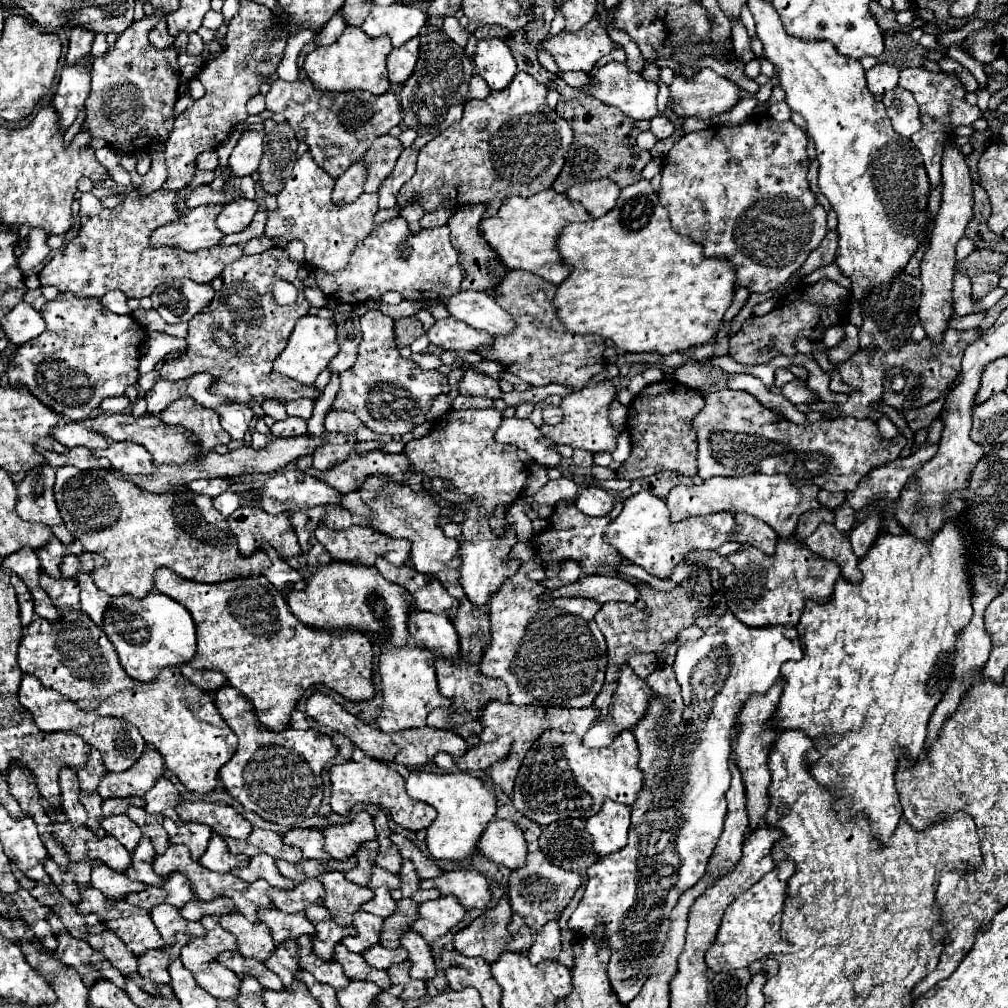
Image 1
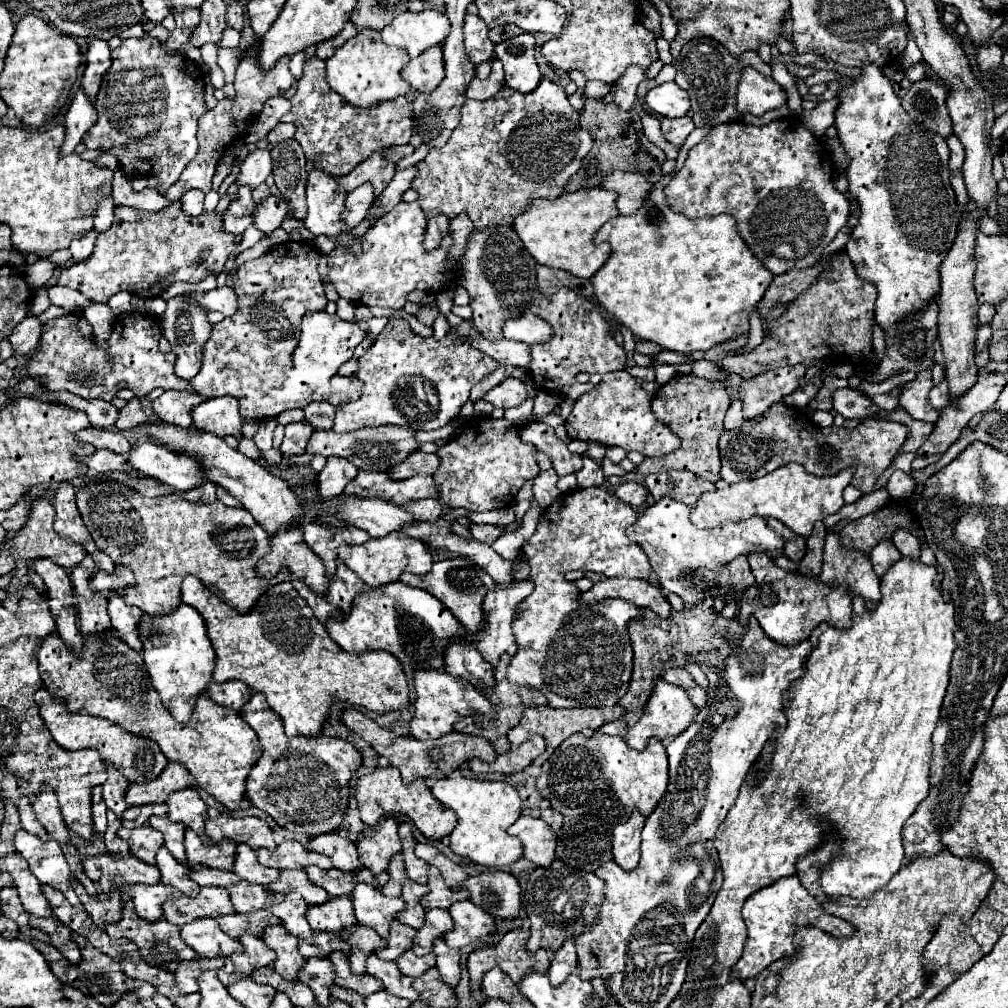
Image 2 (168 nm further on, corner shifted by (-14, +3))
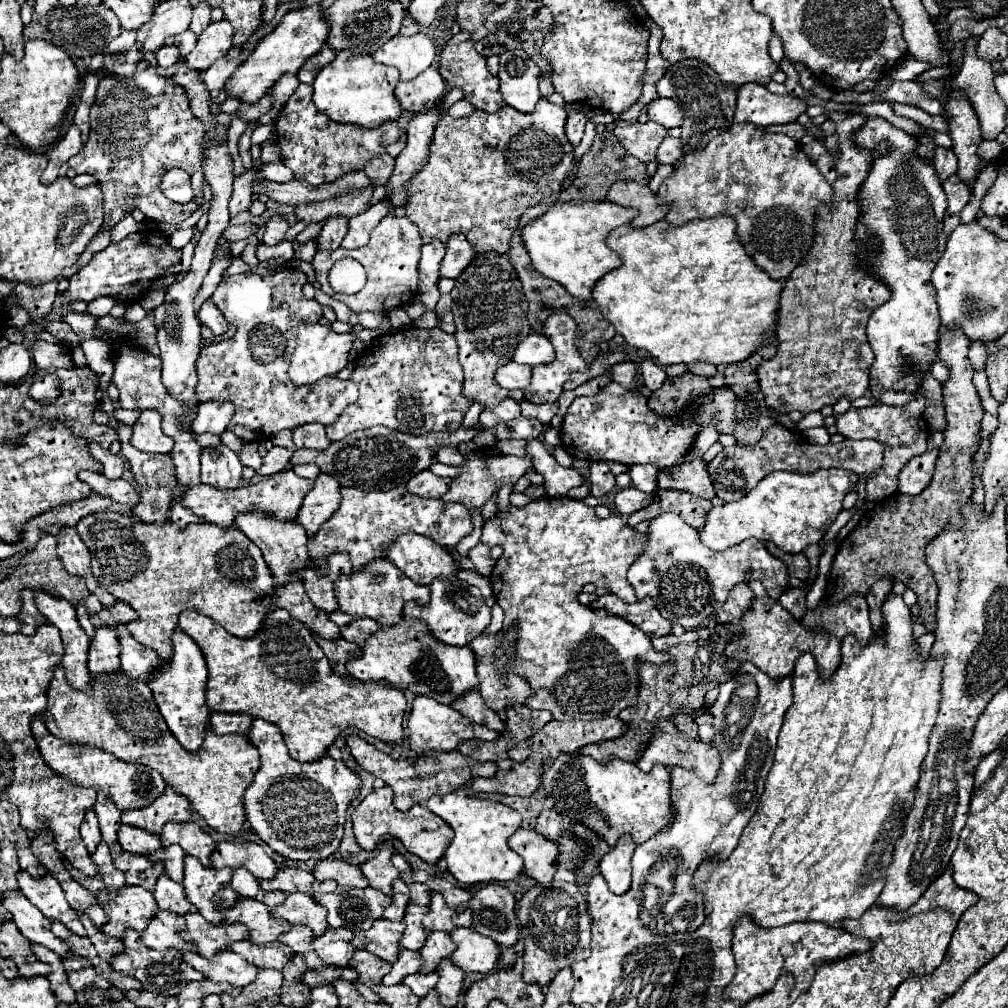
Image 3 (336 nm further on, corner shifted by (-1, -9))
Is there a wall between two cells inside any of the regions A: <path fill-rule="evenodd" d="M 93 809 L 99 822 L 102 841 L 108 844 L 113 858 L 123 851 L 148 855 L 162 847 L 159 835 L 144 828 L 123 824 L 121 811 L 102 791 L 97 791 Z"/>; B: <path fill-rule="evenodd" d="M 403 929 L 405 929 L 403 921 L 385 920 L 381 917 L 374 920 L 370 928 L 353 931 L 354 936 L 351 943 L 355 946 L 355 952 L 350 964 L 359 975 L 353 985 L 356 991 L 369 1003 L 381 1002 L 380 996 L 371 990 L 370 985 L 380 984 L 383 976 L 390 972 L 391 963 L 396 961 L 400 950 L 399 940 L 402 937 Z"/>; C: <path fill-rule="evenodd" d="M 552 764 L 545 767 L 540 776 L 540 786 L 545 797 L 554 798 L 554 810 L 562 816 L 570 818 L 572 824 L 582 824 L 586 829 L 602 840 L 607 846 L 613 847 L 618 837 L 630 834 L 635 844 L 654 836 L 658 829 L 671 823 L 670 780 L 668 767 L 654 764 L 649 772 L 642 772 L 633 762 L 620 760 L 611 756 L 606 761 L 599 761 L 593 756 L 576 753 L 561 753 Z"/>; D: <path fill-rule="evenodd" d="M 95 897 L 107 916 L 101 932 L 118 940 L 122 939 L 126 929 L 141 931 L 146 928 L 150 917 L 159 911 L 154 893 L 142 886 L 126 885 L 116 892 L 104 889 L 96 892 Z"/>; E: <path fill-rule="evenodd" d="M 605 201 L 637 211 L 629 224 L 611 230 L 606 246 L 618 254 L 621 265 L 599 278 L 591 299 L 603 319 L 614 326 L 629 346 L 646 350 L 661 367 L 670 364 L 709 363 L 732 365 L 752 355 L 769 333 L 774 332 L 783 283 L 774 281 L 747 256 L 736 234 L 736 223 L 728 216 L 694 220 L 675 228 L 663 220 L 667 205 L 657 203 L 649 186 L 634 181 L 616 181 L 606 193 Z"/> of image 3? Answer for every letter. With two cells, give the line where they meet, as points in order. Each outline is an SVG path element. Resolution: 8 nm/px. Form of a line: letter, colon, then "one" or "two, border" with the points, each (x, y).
A: two, border (122, 823), (116, 832), (117, 842), (122, 851)
B: two, border (355, 949), (366, 949), (390, 963)
C: one
D: one
E: two, border (662, 219), (644, 227), (635, 227), (629, 224)

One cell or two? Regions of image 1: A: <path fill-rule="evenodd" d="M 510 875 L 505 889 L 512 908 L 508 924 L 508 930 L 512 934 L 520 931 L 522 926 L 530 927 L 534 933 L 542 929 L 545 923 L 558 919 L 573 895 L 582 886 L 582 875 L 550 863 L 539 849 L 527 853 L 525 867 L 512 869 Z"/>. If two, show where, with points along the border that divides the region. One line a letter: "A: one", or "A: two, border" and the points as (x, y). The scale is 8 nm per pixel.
A: one

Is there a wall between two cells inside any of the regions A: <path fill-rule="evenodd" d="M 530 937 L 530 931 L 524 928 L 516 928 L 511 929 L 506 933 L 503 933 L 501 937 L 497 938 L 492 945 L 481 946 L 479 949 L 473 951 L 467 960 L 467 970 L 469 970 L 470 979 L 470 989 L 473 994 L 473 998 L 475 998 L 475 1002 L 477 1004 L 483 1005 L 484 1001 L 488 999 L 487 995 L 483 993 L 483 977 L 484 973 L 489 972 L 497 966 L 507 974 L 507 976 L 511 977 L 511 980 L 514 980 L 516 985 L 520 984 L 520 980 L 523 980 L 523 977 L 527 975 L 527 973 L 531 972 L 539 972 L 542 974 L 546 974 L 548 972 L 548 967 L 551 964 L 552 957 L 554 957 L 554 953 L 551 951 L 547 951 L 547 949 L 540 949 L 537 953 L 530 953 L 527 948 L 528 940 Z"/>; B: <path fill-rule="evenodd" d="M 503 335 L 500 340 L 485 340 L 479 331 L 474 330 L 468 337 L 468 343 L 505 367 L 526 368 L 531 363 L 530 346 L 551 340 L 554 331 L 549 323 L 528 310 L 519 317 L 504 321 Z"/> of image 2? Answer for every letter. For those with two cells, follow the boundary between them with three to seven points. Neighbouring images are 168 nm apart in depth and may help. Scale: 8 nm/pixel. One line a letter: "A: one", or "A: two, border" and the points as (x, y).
A: one
B: two, border (504, 338), (526, 343), (529, 347)

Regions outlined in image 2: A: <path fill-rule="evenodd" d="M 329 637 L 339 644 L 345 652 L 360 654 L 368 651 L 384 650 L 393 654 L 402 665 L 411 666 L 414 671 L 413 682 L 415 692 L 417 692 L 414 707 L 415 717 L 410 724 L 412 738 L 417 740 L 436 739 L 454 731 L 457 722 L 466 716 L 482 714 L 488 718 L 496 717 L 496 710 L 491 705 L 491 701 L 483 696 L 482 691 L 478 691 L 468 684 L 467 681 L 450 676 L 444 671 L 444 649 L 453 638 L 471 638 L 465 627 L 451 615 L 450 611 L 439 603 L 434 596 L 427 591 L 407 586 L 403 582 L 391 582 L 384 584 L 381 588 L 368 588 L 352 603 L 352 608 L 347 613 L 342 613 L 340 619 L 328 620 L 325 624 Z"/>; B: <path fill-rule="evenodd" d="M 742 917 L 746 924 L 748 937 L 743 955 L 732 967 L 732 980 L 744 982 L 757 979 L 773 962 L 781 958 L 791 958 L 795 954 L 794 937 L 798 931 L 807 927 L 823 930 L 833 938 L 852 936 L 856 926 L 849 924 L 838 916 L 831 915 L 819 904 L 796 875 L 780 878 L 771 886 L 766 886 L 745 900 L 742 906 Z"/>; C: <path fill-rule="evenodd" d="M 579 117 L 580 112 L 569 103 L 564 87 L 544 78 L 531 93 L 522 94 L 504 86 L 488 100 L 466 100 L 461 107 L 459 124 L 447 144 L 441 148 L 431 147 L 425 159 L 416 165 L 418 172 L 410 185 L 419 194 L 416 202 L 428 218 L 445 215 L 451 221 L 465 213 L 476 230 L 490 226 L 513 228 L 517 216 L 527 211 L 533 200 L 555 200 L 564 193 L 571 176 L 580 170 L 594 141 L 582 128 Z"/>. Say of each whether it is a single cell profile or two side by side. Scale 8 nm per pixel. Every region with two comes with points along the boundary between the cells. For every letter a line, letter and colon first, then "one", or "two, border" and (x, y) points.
A: two, border (443, 669), (420, 668), (414, 671)
B: one
C: one

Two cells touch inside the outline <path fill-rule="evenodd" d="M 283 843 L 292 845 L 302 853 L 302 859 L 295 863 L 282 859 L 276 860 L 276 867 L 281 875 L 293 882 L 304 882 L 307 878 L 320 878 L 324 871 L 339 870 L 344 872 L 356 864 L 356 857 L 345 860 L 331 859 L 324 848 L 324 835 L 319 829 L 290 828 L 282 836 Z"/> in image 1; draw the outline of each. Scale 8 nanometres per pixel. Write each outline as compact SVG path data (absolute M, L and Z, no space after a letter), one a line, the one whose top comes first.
M290 828L282 836L283 843L292 845L302 853L302 859L329 860L332 857L325 851L324 835L319 829Z
M351 856L345 860L329 859L301 859L295 863L282 859L276 860L276 867L281 875L292 879L293 882L304 882L307 878L320 878L324 871L339 870L344 872L348 868L352 868L356 864L356 857Z

